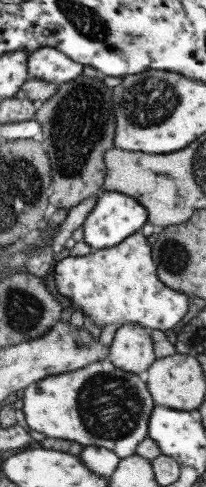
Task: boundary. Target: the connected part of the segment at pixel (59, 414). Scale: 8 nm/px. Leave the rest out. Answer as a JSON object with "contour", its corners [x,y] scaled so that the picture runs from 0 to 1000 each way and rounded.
{"contour":[[[519,737],[165,784],[112,799],[112,817],[107,842],[146,883],[180,883],[228,897],[379,908],[408,918],[510,918],[573,932],[587,943],[660,932],[675,910],[718,897],[718,862],[757,832],[714,801],[694,770],[607,764]]]}

